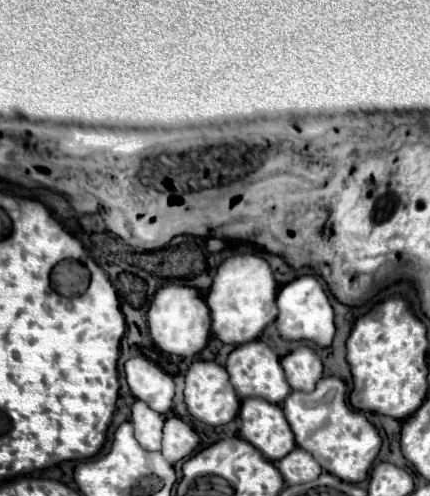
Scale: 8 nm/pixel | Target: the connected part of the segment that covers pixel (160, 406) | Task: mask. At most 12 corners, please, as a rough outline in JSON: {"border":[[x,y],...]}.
{"border":[[146,356],[124,364],[132,394],[160,414],[174,382]]}

